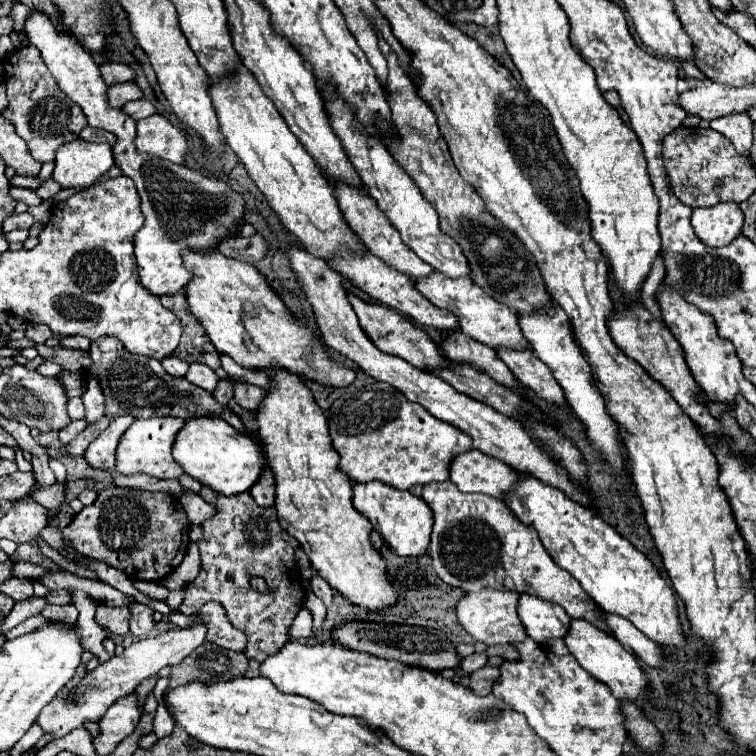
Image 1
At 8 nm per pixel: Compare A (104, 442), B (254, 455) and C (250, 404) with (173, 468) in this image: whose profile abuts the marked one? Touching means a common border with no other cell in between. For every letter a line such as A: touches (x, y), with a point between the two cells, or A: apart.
A: touches (119, 443)
B: touches (173, 447)
C: apart

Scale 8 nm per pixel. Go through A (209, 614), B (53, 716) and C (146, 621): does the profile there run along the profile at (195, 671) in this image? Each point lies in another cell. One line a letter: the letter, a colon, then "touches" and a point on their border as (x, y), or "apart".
A: touches (224, 647)
B: touches (183, 659)
C: apart

